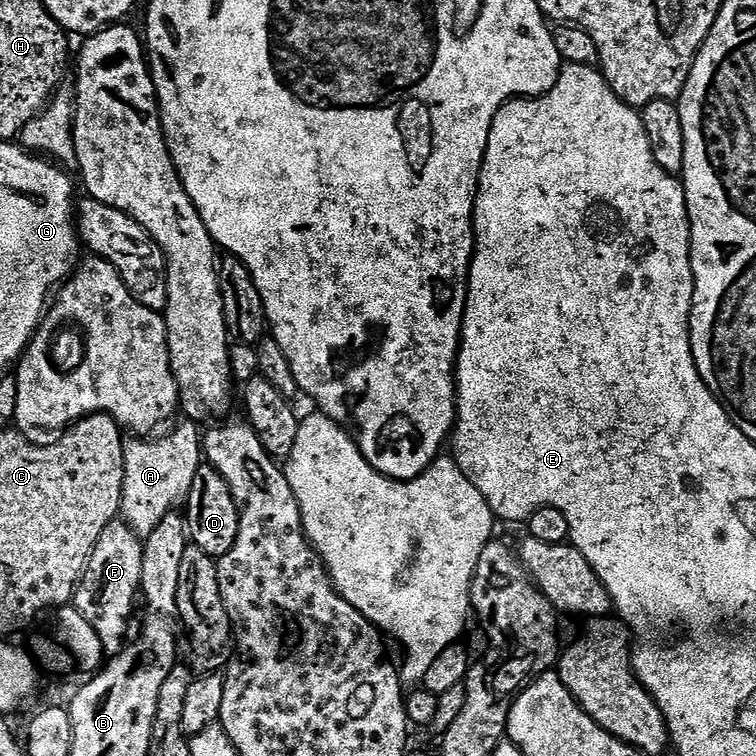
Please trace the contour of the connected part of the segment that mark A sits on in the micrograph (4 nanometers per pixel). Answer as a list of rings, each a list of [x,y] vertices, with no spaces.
[[[183,423],[169,436],[125,439],[120,516],[141,538],[151,534],[162,519],[175,513],[187,501],[194,476],[202,463],[201,429],[196,429],[199,427],[195,423]]]

